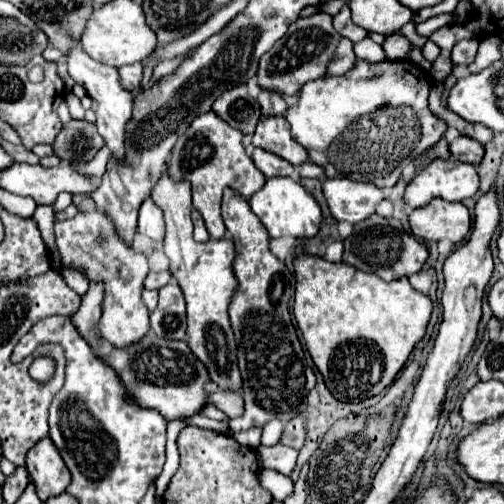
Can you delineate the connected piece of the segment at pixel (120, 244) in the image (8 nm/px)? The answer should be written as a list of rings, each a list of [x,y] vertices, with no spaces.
[[[96,208],[80,210],[70,220],[54,220],[54,234],[62,266],[82,272],[90,282],[104,284],[102,316],[98,320],[102,340],[118,348],[140,340],[150,330],[148,308],[140,298],[144,278],[148,276],[148,258],[128,246],[116,234],[112,220]]]

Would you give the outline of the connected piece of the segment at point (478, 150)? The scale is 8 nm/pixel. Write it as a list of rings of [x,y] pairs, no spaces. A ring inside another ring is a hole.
[[[458,136],[450,144],[450,152],[456,160],[468,162],[468,164],[480,164],[480,160],[484,158],[484,146],[468,136]]]

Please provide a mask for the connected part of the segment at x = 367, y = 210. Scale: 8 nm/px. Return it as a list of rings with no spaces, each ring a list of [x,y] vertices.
[[[346,178],[326,180],[322,190],[332,216],[338,222],[346,220],[350,224],[370,218],[376,212],[376,204],[380,204],[384,198],[384,192],[374,184],[352,182]]]

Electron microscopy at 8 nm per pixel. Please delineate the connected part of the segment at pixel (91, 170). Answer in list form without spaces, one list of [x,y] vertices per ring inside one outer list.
[[[106,146],[102,148],[102,152],[98,156],[94,156],[94,160],[86,166],[86,174],[92,174],[92,176],[102,176],[104,170],[106,170],[106,164],[108,164],[108,158],[110,158],[110,152],[106,152]]]

